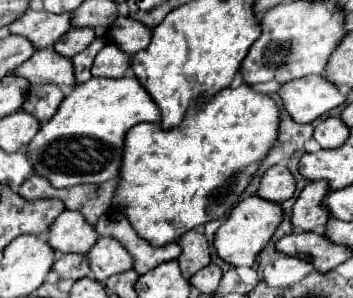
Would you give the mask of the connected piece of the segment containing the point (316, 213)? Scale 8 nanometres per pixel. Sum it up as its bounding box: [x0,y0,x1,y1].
[292,180,330,232]

